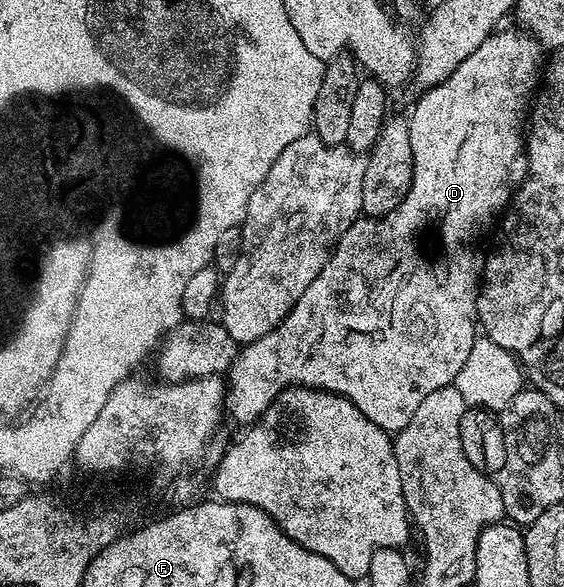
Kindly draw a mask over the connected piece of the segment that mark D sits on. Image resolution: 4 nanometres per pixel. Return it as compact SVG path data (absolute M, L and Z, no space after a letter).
M496 31L490 37L485 39L485 43L481 43L481 47L477 47L477 51L473 51L473 55L469 55L469 59L465 59L465 63L461 63L461 67L457 67L457 71L453 71L453 75L449 75L449 79L445 79L440 85L434 85L433 88L426 90L422 94L423 97L415 105L415 110L409 113L409 143L413 143L413 183L409 187L409 191L405 195L405 199L401 199L401 203L393 211L389 211L386 215L378 220L375 219L360 219L354 221L350 227L341 235L341 239L336 243L334 251L331 253L330 259L325 263L325 267L321 271L321 275L317 275L317 279L313 279L313 283L309 283L309 287L305 291L305 295L301 295L301 299L297 299L297 303L289 311L289 315L285 315L285 319L273 331L269 331L261 339L256 341L248 341L235 354L235 362L227 370L226 386L227 386L227 403L225 406L226 412L235 421L240 421L240 426L247 427L259 420L263 413L275 402L277 395L282 389L292 385L303 385L306 389L324 389L326 393L336 393L345 399L349 399L349 403L353 403L353 407L357 407L357 411L361 411L361 415L365 415L365 419L369 419L373 423L377 423L377 427L381 427L387 434L394 435L399 433L405 427L409 427L409 419L413 419L413 414L417 412L417 407L421 407L428 395L433 395L433 391L437 391L441 387L452 384L458 372L465 366L465 361L469 357L469 353L473 350L473 345L477 338L477 318L479 315L479 287L483 279L483 263L485 260L485 248L483 249L483 236L487 233L487 228L491 224L496 224L497 218L511 204L512 197L519 190L520 185L527 178L527 150L525 148L525 122L529 117L529 106L533 101L533 94L537 89L537 78L541 73L541 61L539 65L539 53L541 54L541 46L530 33L526 31L518 31L519 33L502 33Z

